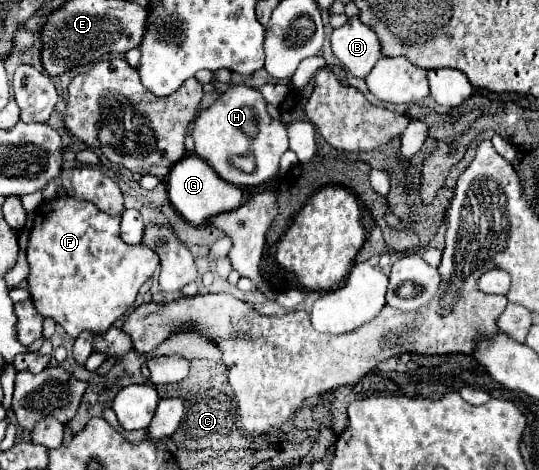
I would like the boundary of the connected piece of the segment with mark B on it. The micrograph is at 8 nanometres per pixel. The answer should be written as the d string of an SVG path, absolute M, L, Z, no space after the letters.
M348 18L344 26L334 28L330 36L330 46L334 56L356 78L368 76L368 72L382 56L378 36L358 18Z

